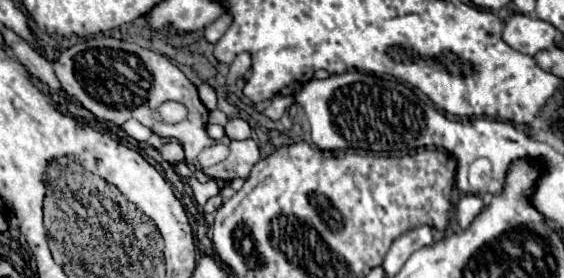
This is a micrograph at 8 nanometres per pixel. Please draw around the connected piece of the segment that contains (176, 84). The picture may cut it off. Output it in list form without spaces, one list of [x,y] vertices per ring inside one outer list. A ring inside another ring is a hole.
[[[102,37],[102,39],[88,39],[72,45],[70,49],[62,51],[62,55],[54,61],[54,73],[62,83],[62,89],[76,97],[88,111],[96,117],[122,125],[126,119],[134,117],[156,135],[164,139],[176,139],[186,153],[186,163],[200,167],[198,153],[204,147],[216,145],[214,139],[206,133],[206,119],[208,109],[198,99],[196,87],[186,79],[186,75],[164,55],[154,53],[150,49],[142,49],[136,43]],[[164,101],[178,101],[188,107],[188,115],[182,123],[170,125],[156,117],[158,107]]]

